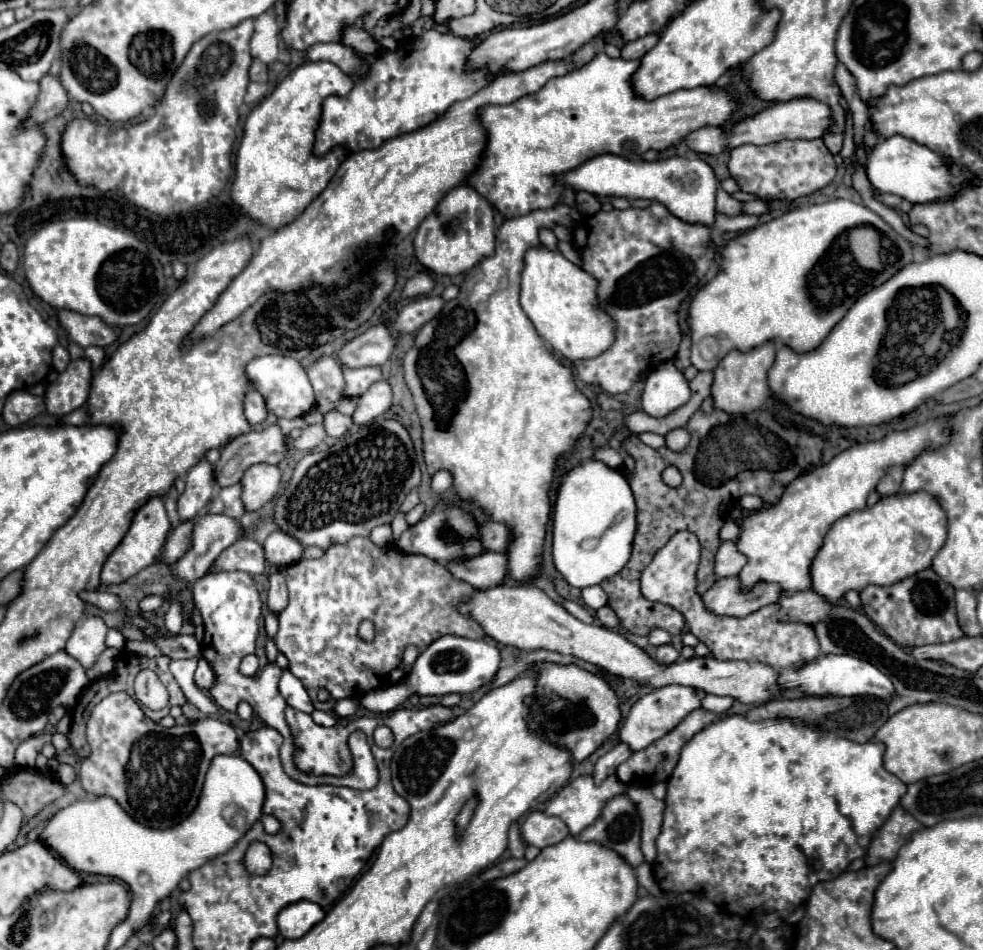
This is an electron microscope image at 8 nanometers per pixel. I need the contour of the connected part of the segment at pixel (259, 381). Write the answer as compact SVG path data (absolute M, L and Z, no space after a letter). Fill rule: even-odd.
M262 355L254 357L246 365L246 379L250 381L252 389L262 393L266 401L268 413L274 417L284 417L284 419L296 419L314 409L314 391L308 381L308 375L302 367L302 363L294 357L282 357L282 355Z

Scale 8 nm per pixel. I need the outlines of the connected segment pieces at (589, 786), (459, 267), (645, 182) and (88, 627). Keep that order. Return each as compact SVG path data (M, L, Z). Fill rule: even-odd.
M578 777L564 785L546 805L544 813L550 817L562 817L572 837L592 825L600 815L604 803L624 791L626 785L618 777L608 777L600 787L594 785L592 777Z
M458 185L446 193L414 235L416 259L436 275L460 275L494 253L496 225L490 203L472 187Z
M598 155L578 169L564 173L558 177L560 183L578 189L588 191L600 197L626 197L626 199L646 199L654 197L656 201L664 203L672 215L682 219L684 223L700 223L704 227L712 227L716 221L716 189L718 179L708 163L700 163L702 159L694 157L668 157L658 159L652 163L646 161L628 161L618 155ZM686 183L686 185L678 185Z
M86 617L72 631L72 635L66 643L66 651L72 657L76 657L86 669L90 669L90 667L94 667L96 659L106 649L104 639L106 639L106 631L104 631L102 619L100 617Z

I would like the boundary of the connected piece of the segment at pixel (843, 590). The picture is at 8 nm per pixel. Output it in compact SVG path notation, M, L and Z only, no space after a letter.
M928 493L890 495L864 511L840 517L826 533L810 565L808 591L828 603L844 603L848 591L862 591L866 585L894 585L922 569L928 569L934 555L946 541L946 513Z

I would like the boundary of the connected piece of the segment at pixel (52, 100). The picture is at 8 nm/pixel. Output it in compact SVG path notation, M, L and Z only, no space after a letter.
M42 77L40 81L40 95L36 103L32 105L28 117L24 119L22 127L34 127L38 123L44 123L46 119L58 115L68 103L68 95L58 83L58 77Z

